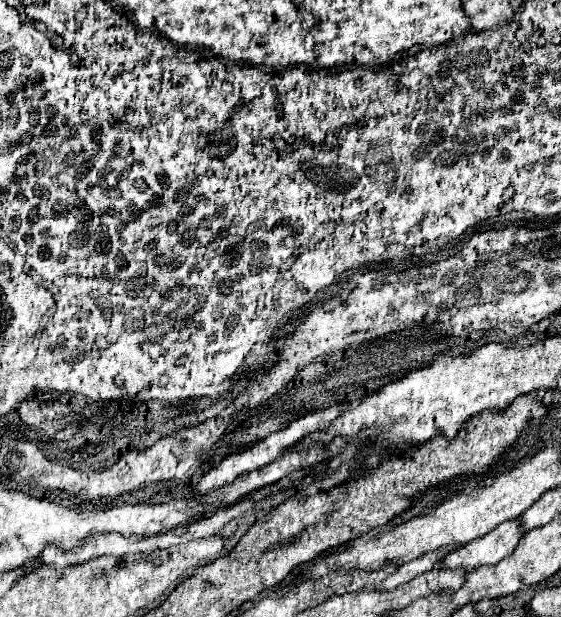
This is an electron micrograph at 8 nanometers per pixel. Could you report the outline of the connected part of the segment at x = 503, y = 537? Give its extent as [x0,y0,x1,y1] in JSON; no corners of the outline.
[437,520,523,570]

